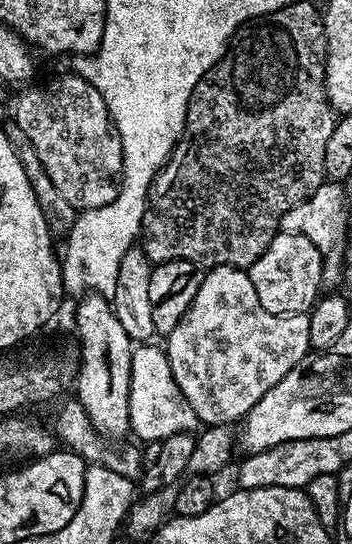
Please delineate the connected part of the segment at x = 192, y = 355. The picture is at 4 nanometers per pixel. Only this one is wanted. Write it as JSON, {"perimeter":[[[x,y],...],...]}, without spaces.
{"perimeter":[[[214,266],[211,267],[201,277],[200,287],[194,296],[194,300],[188,305],[188,311],[184,313],[184,319],[180,321],[171,332],[166,335],[166,353],[168,356],[168,370],[172,374],[172,379],[176,382],[178,388],[188,406],[195,412],[197,419],[205,427],[209,426],[228,426],[232,421],[243,419],[251,410],[262,395],[272,388],[274,384],[278,384],[278,380],[282,380],[282,376],[286,376],[286,372],[290,372],[290,368],[294,368],[294,364],[298,364],[302,359],[309,357],[310,354],[310,320],[308,314],[271,314],[266,312],[266,308],[262,308],[262,304],[258,300],[258,294],[254,292],[254,286],[250,280],[247,269],[237,268],[235,266]]]}

